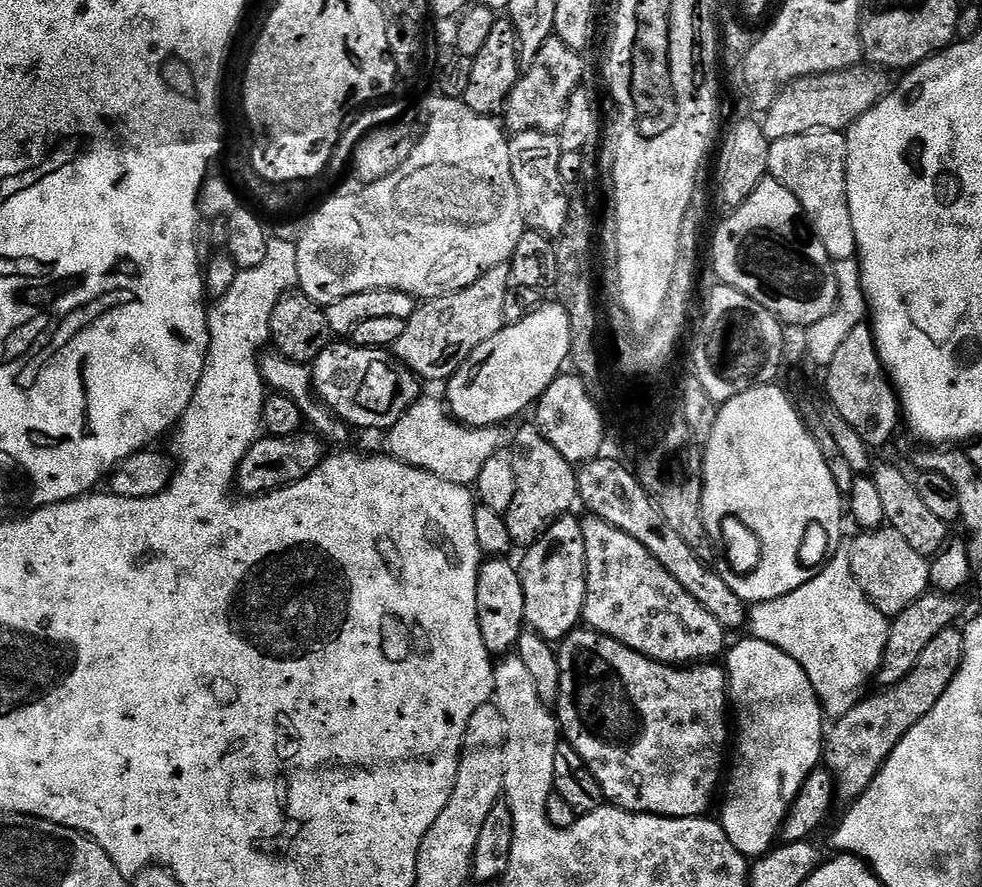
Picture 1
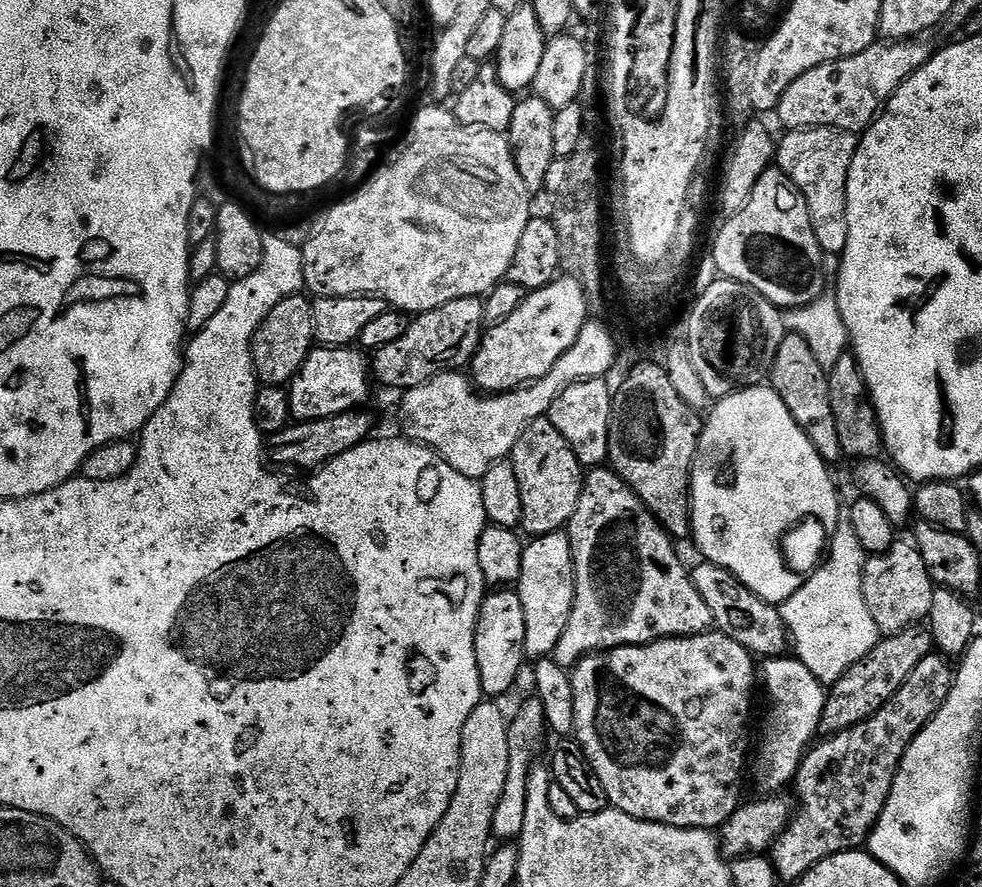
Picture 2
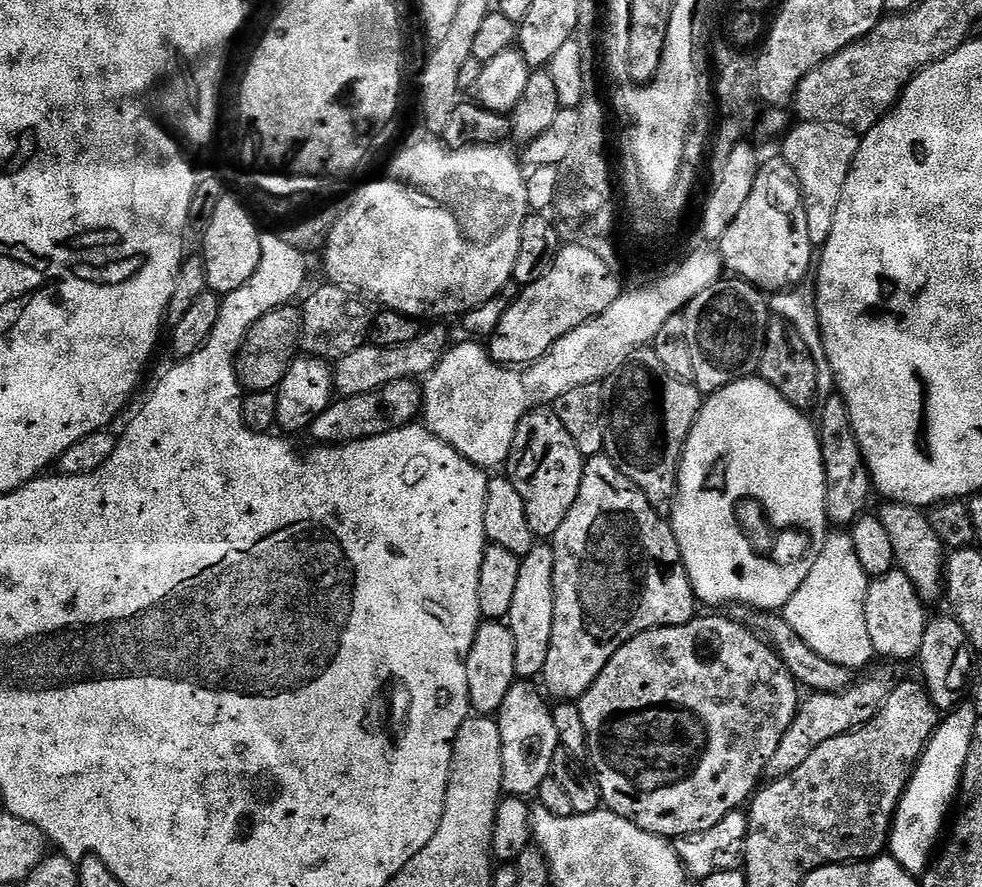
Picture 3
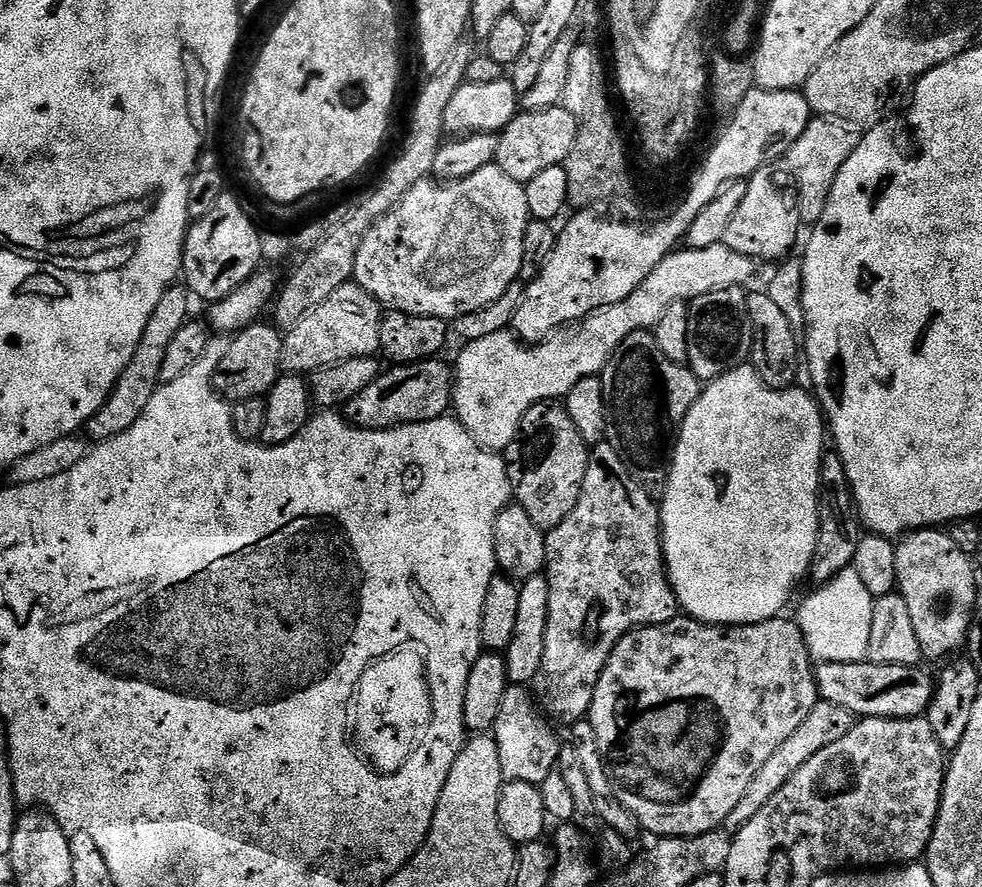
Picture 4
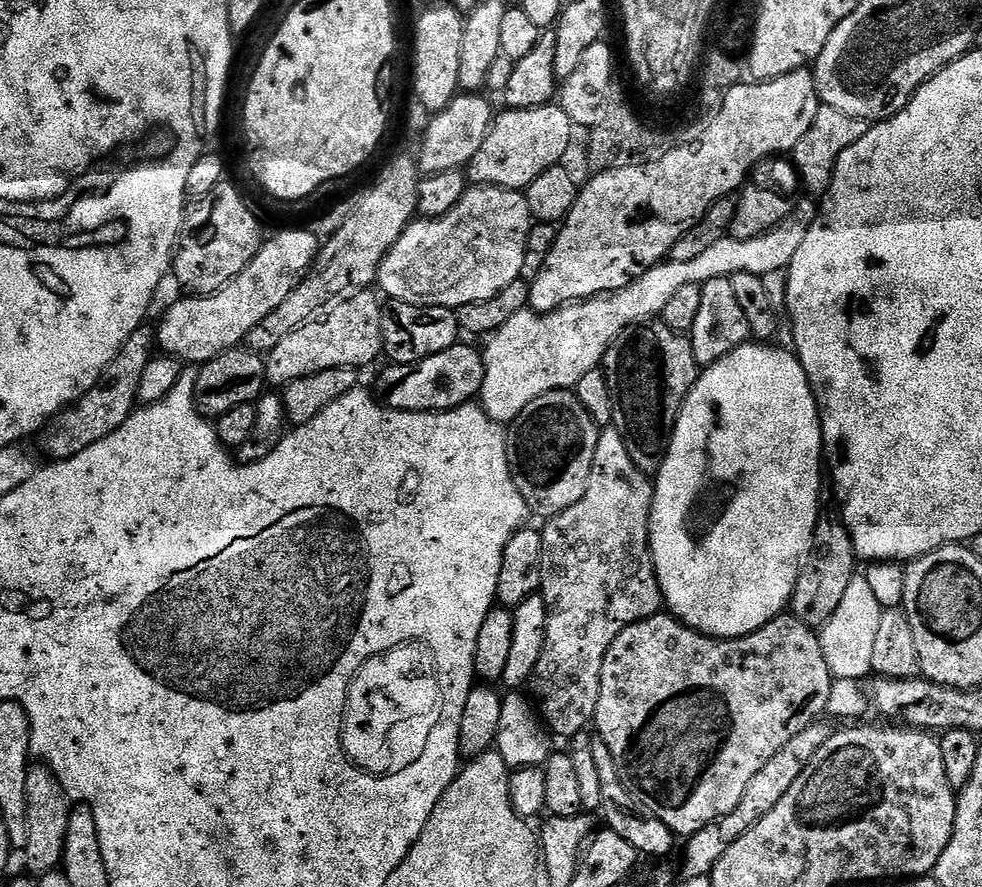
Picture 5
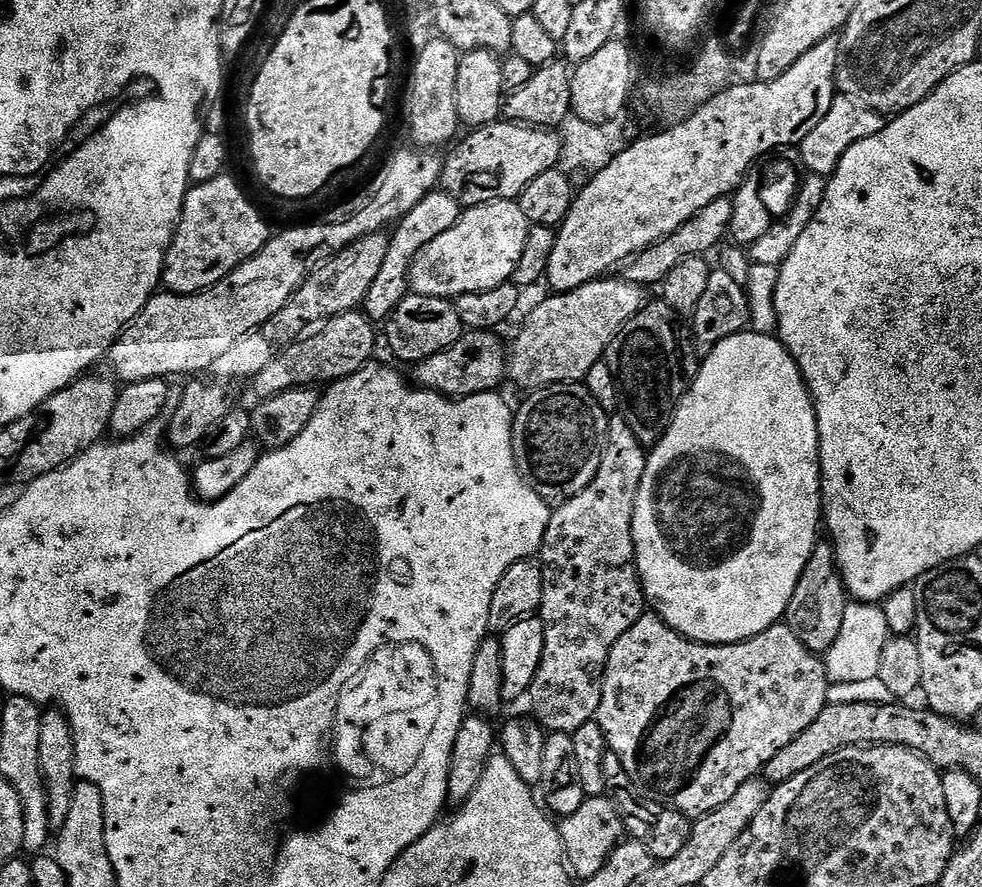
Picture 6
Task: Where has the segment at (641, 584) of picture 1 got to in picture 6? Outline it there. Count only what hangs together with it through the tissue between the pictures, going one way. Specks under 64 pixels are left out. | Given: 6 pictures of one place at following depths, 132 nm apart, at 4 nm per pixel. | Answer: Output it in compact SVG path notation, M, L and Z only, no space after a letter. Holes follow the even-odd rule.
M613 415L608 422L608 441L606 442L606 450L602 454L602 466L598 466L598 474L594 474L594 478L590 482L590 486L586 486L586 490L582 490L574 498L563 501L553 511L548 523L548 529L538 553L540 564L544 567L544 600L540 603L538 613L540 621L544 623L544 649L542 650L542 662L538 666L538 674L534 674L534 682L528 691L527 699L532 700L533 713L531 712L531 715L536 723L549 733L574 733L578 730L578 726L586 726L586 722L590 722L595 717L602 698L600 681L604 678L604 667L610 658L610 650L614 646L614 642L618 642L618 638L622 638L622 634L626 634L626 630L630 630L630 626L634 626L634 622L638 622L638 618L645 615L646 601L644 587L640 585L640 575L636 565L636 547L634 546L632 523L634 522L634 498L638 498L638 486L642 486L642 474L646 474L647 461L648 452L645 445L638 442L634 430L630 430L630 426L624 421L623 415Z

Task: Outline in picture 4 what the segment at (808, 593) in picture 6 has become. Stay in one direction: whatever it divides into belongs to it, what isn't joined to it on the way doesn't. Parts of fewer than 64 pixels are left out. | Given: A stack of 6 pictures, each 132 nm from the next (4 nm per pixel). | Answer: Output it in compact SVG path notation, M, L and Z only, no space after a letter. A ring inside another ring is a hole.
M835 450L825 451L820 463L820 529L818 530L818 546L814 550L814 558L810 569L810 580L813 580L813 585L828 584L838 574L842 574L847 568L852 567L854 554L858 554L858 542L861 535L860 511L856 509L856 500L852 497L852 488L848 485L846 470L842 466L842 458Z

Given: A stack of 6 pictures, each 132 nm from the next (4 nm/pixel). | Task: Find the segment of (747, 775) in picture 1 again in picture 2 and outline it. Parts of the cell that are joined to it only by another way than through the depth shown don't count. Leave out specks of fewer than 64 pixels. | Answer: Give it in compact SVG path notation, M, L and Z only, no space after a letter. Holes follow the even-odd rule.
M788 654L763 661L762 688L768 691L768 717L764 720L764 737L756 756L756 780L762 787L769 788L769 793L776 794L783 784L793 783L796 771L813 743L812 738L819 731L826 688L810 670L806 670L802 661Z

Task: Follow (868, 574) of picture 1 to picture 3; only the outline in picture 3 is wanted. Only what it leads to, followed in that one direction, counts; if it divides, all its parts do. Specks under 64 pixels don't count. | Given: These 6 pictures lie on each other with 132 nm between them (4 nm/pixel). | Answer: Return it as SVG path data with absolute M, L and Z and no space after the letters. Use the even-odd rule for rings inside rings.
M893 570L885 576L877 576L868 585L866 594L866 630L870 630L870 642L873 653L877 657L885 656L888 660L912 660L915 661L920 655L922 646L922 634L926 634L929 613L924 613L925 601L920 599L918 590L914 590L914 582L904 572Z

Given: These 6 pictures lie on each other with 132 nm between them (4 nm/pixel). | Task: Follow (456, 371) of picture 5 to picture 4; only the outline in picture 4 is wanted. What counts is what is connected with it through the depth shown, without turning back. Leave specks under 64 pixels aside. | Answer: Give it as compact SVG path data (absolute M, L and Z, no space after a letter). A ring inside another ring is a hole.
M433 358L420 360L416 364L398 364L381 371L380 377L362 394L358 394L349 404L344 405L342 412L349 424L358 428L382 430L396 428L400 424L417 424L430 422L439 416L449 415L452 408L452 385L454 372L443 364L443 359Z

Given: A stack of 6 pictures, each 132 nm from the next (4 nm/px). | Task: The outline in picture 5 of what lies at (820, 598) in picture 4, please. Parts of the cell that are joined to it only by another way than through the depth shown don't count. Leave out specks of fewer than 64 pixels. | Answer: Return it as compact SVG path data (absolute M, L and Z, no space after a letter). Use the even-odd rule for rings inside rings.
M864 575L853 576L838 610L834 610L834 618L830 618L830 622L826 622L818 632L826 666L835 679L860 682L863 676L873 675L874 641L878 639L878 626L882 623L884 611Z

